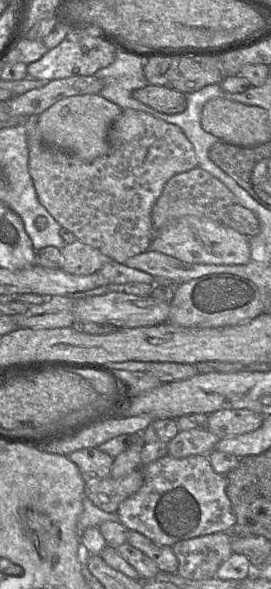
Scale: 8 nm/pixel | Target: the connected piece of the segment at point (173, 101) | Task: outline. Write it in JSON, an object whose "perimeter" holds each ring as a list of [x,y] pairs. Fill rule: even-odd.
{"perimeter":[[[147,85],[137,89],[133,98],[165,114],[178,114],[187,107],[187,94],[170,86]]]}

